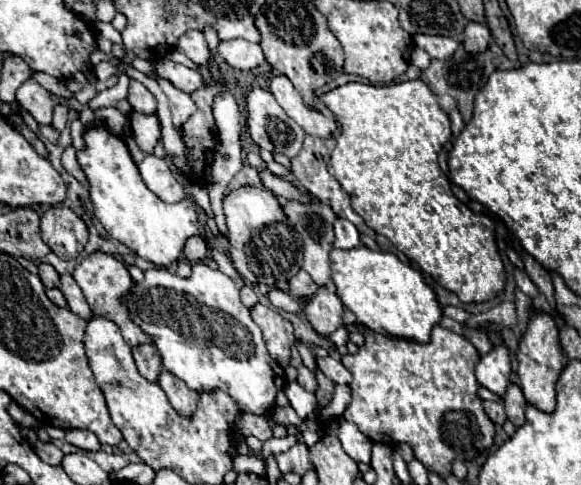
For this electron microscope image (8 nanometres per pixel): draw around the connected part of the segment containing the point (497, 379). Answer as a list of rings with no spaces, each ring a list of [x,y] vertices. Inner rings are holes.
[[[494,347],[488,355],[476,363],[476,379],[482,387],[496,395],[504,395],[510,383],[510,351],[506,347]]]

